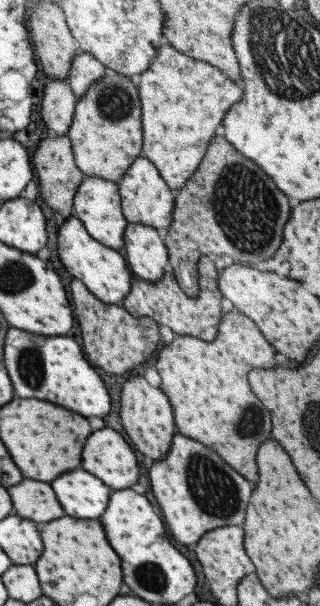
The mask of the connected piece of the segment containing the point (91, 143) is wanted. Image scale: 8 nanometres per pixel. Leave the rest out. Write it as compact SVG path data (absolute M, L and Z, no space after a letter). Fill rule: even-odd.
M105 69L105 75L93 82L75 101L75 111L67 129L75 166L87 176L119 182L131 161L140 154L142 128L139 96L135 79Z

